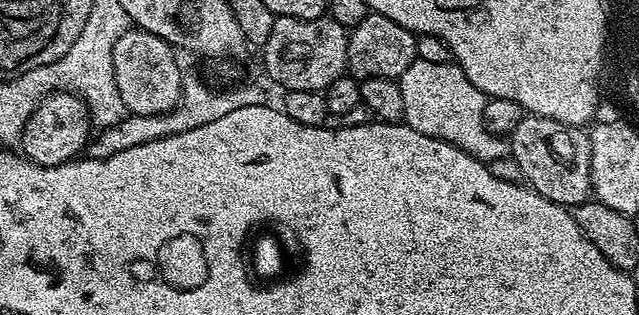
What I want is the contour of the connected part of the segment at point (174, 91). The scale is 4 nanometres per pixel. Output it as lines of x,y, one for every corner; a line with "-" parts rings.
131,28
119,38
112,50
116,85
126,111
134,116
160,116
169,112
181,98
184,77
175,58
174,47
150,32

